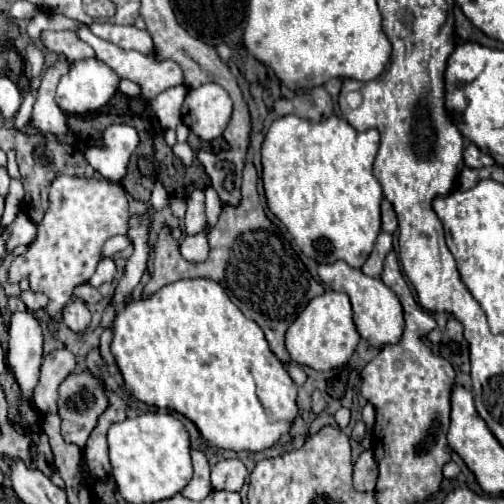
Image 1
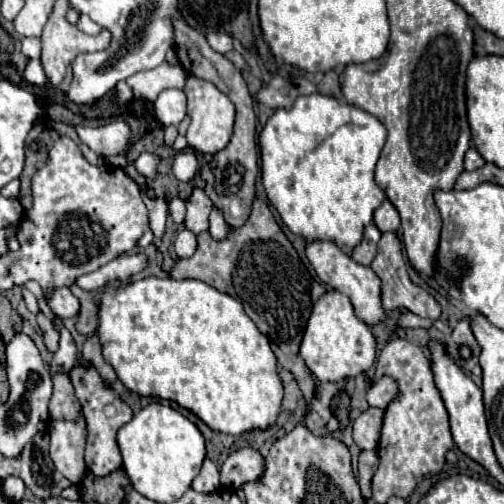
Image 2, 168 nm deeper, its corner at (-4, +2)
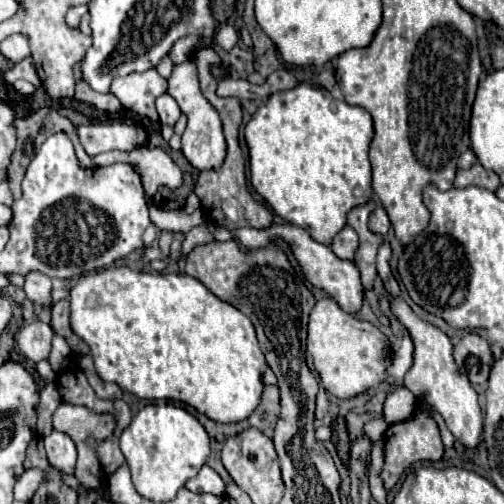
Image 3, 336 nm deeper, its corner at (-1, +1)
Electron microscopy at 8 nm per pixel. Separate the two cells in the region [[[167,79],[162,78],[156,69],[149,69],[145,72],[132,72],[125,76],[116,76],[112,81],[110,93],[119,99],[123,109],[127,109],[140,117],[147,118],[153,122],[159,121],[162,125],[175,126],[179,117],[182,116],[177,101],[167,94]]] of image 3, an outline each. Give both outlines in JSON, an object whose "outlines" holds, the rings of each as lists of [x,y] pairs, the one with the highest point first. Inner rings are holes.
{"outlines":[[[[156,69],[145,72],[132,72],[116,76],[112,81],[110,93],[119,99],[123,109],[153,122],[160,121],[156,110],[158,96],[167,93],[167,79],[162,78]]],[[[165,93],[162,96],[158,96],[156,100],[156,110],[159,115],[160,124],[175,126],[179,117],[182,116],[181,109],[177,105],[177,101],[174,98]]]]}

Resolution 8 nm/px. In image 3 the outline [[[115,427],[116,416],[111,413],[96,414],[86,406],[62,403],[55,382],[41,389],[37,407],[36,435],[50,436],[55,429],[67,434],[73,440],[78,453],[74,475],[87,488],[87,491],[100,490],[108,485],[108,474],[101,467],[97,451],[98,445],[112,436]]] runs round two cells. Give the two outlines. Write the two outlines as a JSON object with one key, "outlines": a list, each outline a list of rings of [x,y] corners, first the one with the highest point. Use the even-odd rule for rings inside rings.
{"outlines":[[[[56,383],[45,385],[41,389],[37,407],[36,435],[50,436],[50,433],[54,430],[53,415],[60,404],[62,404],[62,400],[57,392]]],[[[62,403],[54,412],[52,424],[55,430],[67,434],[73,440],[78,453],[74,475],[87,491],[100,490],[108,485],[108,474],[103,471],[98,458],[98,445],[112,436],[116,427],[116,416],[111,413],[100,413],[89,410],[86,406]]]]}

